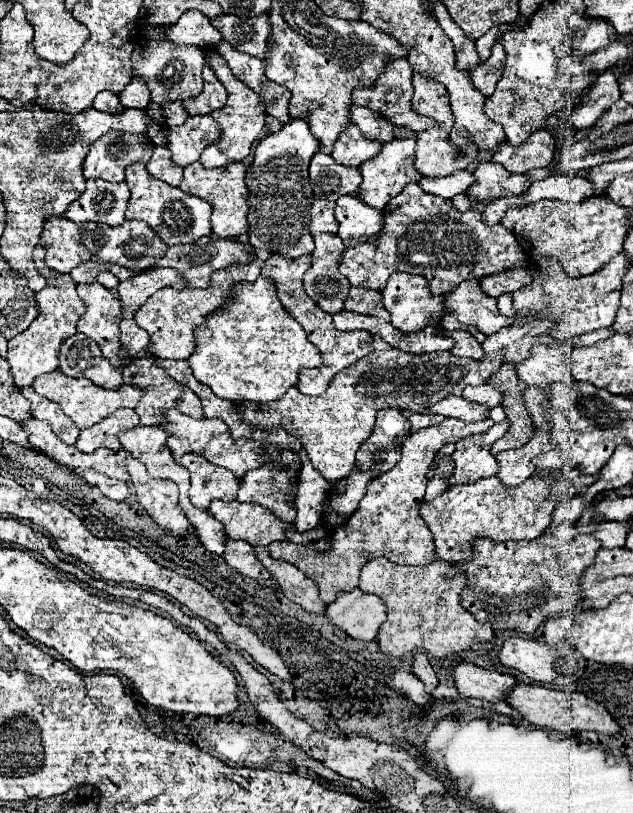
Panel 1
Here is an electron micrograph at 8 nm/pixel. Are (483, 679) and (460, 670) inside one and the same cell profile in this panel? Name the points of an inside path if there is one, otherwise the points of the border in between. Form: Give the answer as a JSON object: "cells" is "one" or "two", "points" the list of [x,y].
{"cells":"one","points":[[471,675]]}

